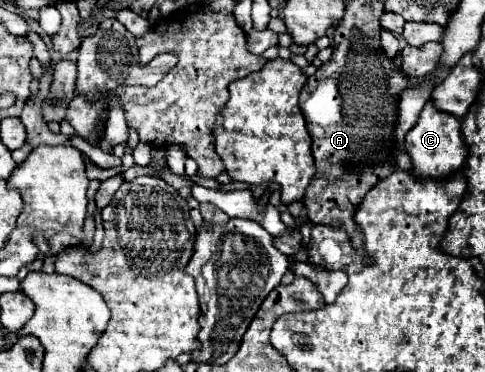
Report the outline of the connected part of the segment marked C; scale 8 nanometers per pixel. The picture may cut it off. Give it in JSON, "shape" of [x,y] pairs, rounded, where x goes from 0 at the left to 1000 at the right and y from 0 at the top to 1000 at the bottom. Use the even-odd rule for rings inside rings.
{"shape":[[[882,266],[882,277],[874,282],[866,320],[858,325],[858,336],[837,358],[837,379],[833,395],[841,406],[841,417],[849,422],[849,465],[858,465],[862,476],[920,476],[936,460],[944,460],[961,422],[965,422],[965,390],[957,390],[957,368],[948,368],[948,320],[907,298],[891,266]]]}

